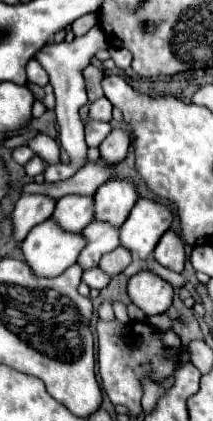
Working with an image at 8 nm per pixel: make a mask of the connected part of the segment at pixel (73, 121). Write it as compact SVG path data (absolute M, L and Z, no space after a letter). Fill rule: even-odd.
M94 25L94 29L90 29L84 37L76 37L72 43L48 43L44 45L44 49L40 49L36 53L36 59L44 65L46 73L50 75L50 83L54 87L54 95L56 95L56 117L58 117L58 125L60 125L60 137L62 137L62 147L68 151L70 155L70 165L48 165L44 171L45 182L54 183L70 179L84 163L86 163L86 143L84 143L84 123L78 115L78 109L88 101L86 99L86 89L84 89L84 77L82 71L90 65L92 57L96 55L96 51L100 49L108 49L108 41L106 35L102 33L100 25Z

